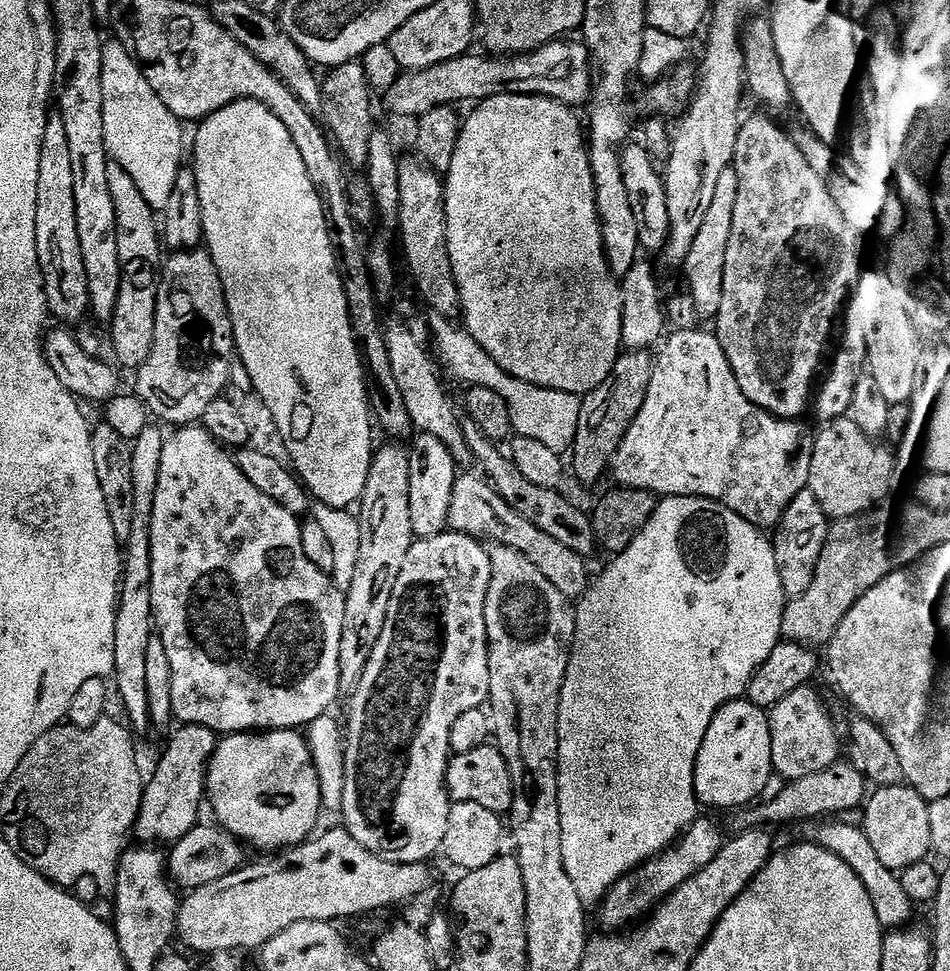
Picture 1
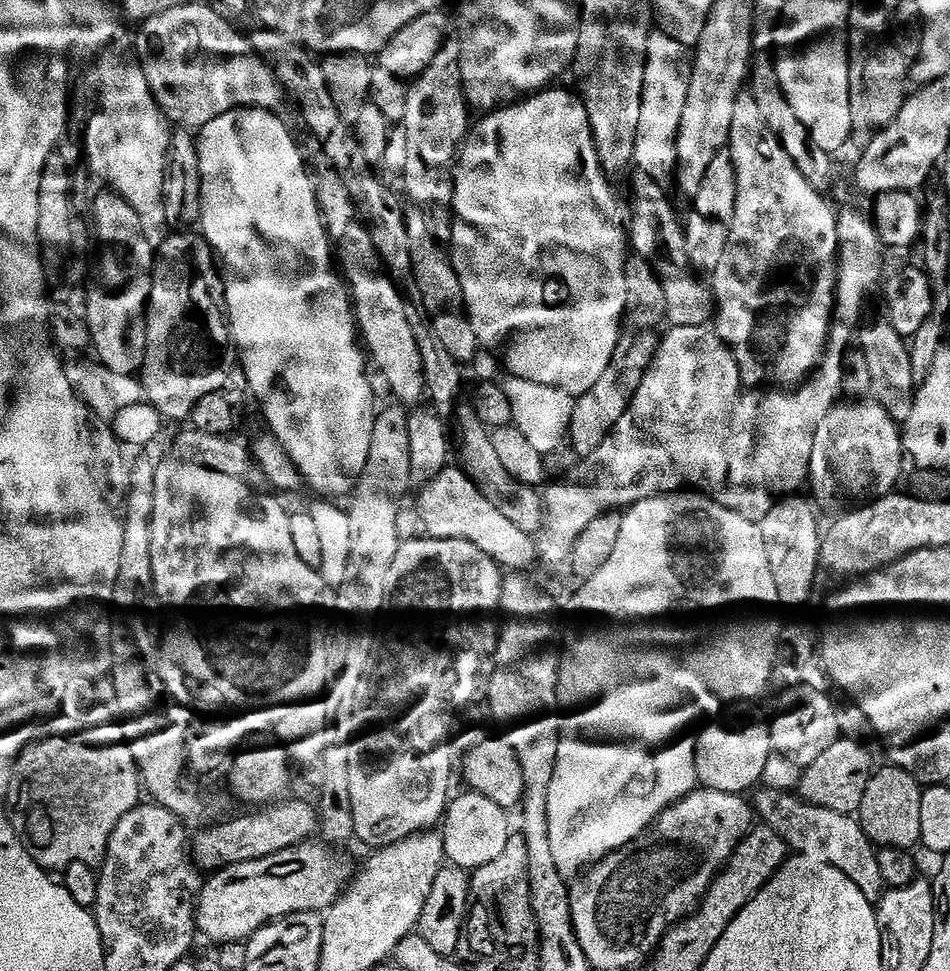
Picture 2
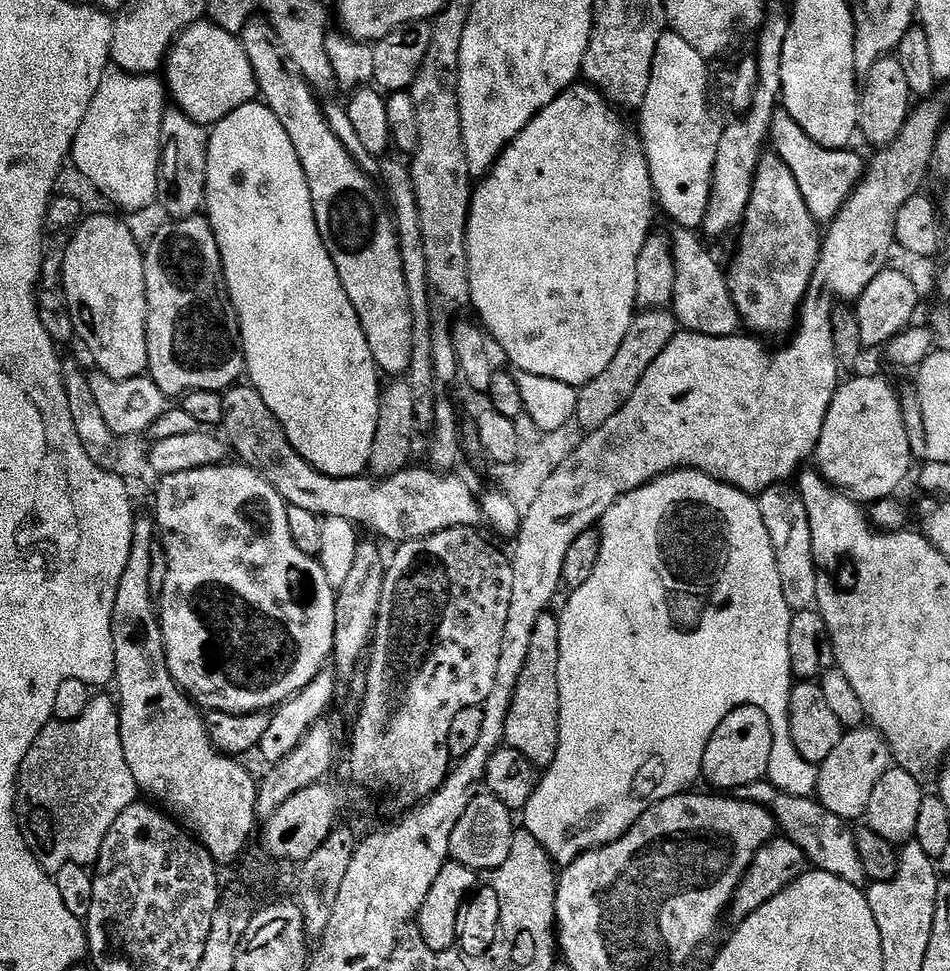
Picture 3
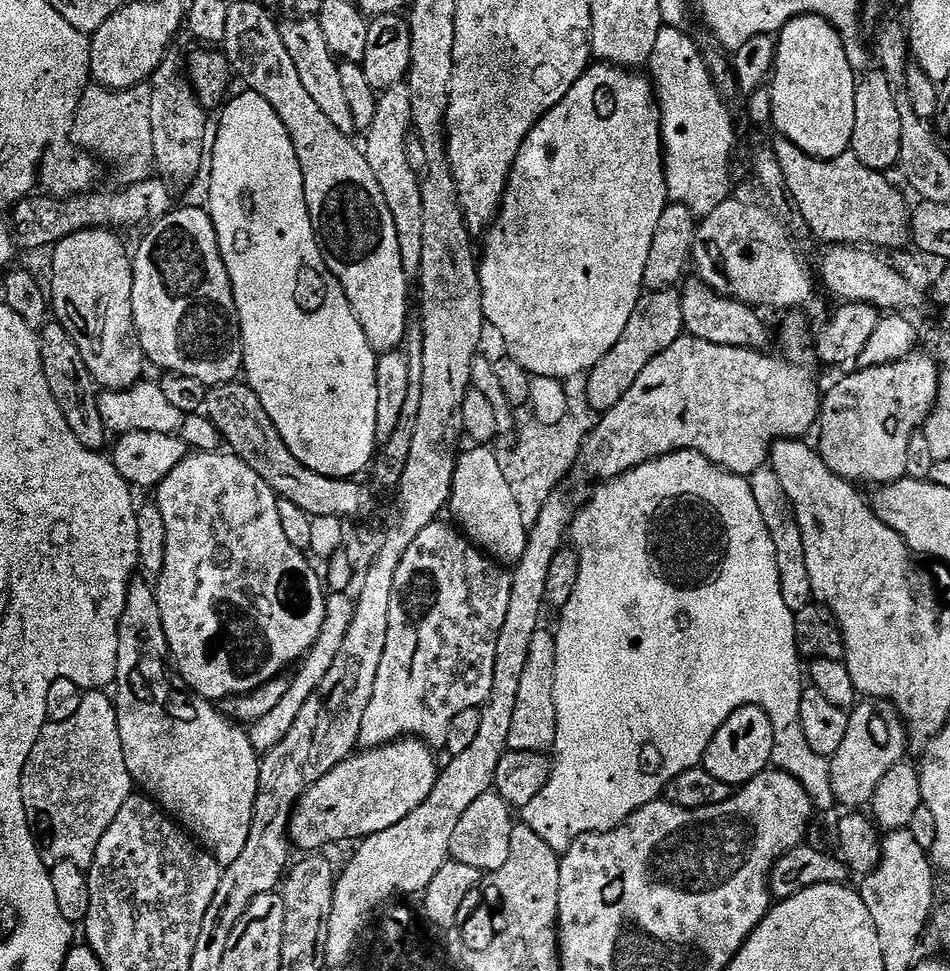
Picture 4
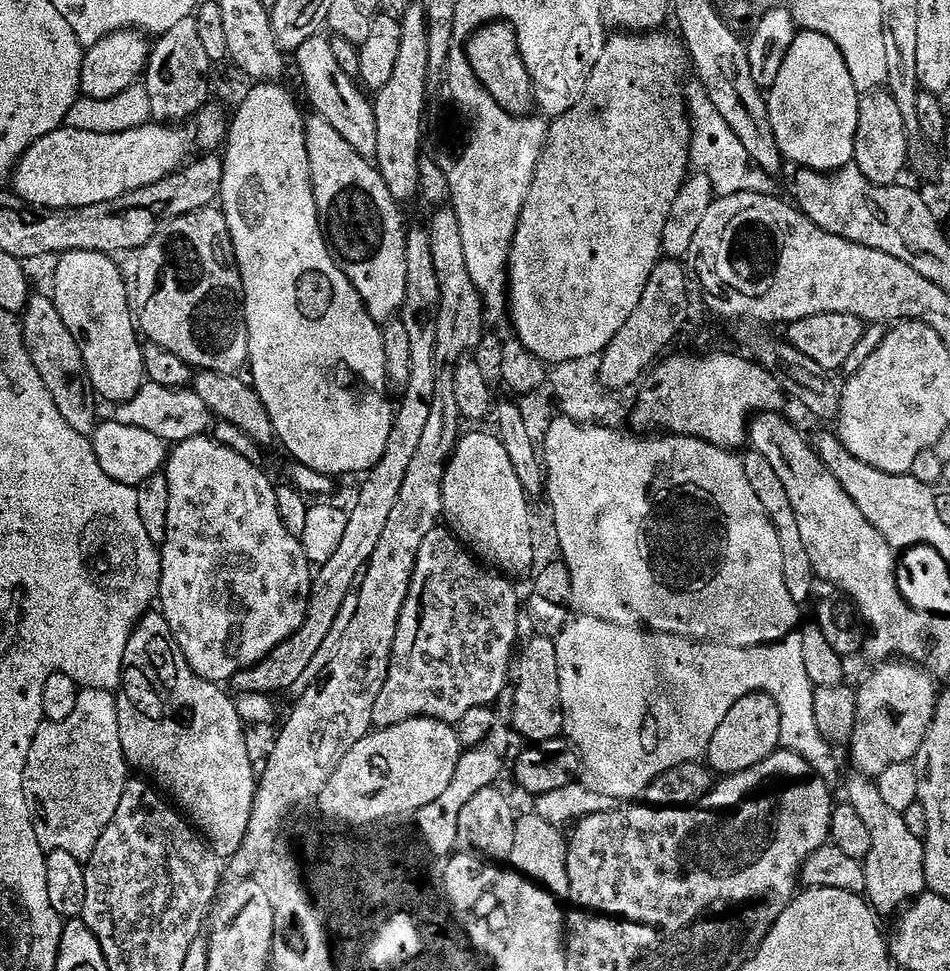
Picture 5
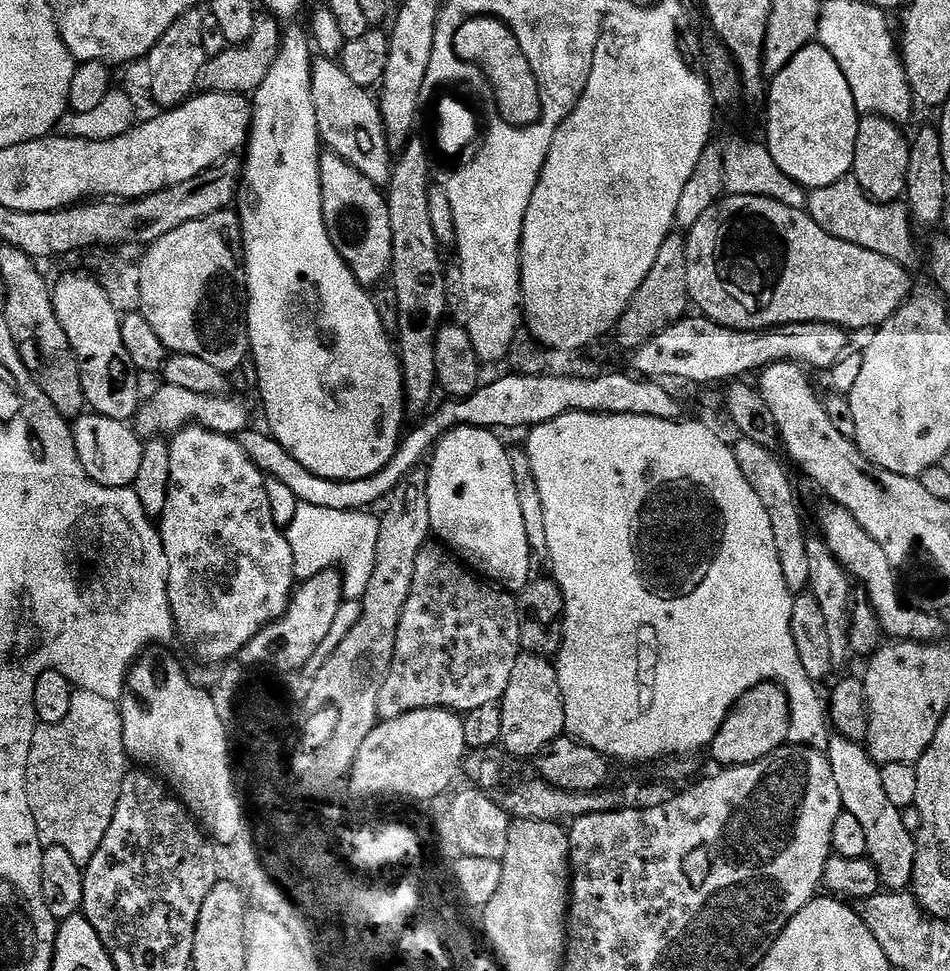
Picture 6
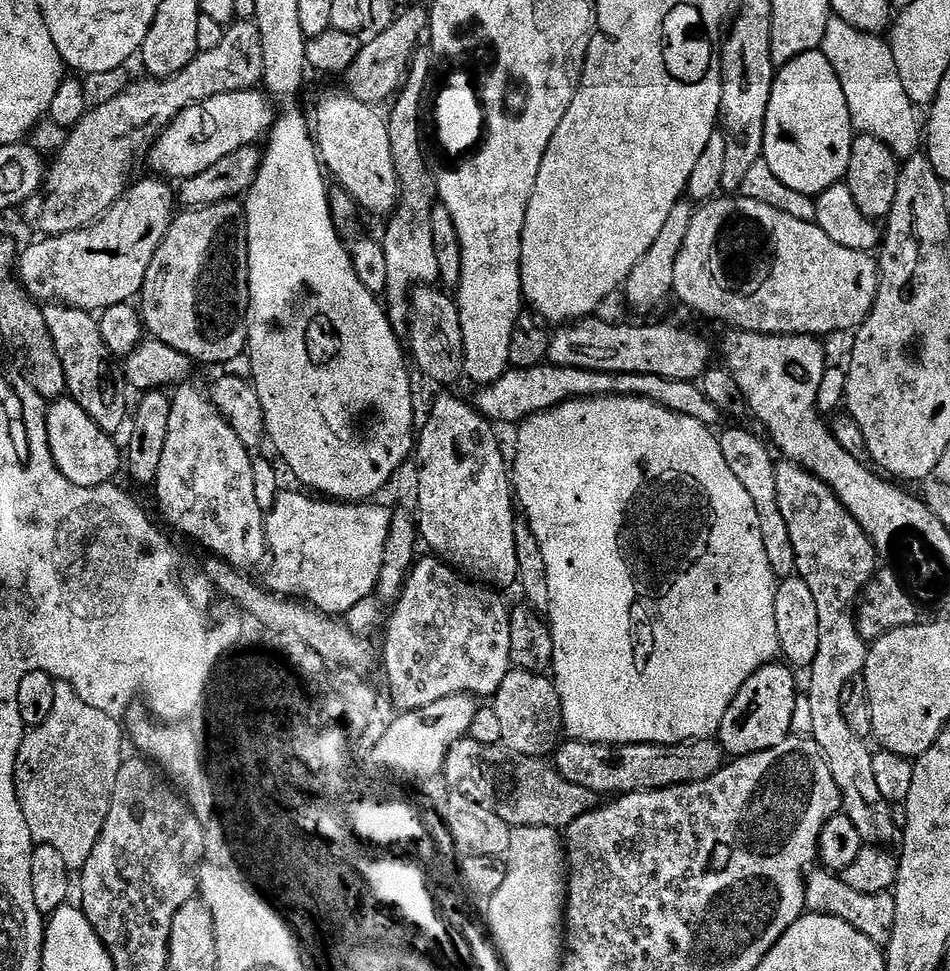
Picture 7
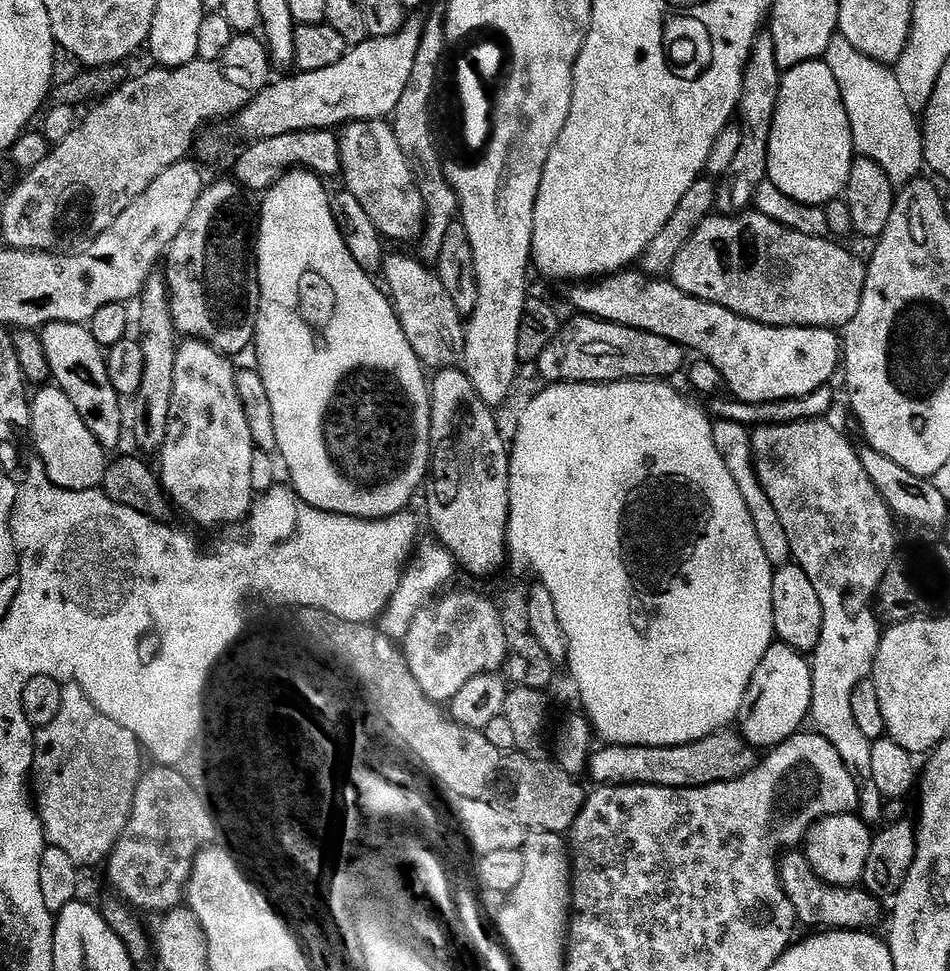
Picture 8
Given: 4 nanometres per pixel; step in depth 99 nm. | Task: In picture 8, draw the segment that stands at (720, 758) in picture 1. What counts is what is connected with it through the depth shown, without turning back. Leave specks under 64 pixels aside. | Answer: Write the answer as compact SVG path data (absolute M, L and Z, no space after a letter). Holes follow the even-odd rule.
M773 643L750 678L738 717L740 735L745 736L757 750L771 750L801 731L811 710L812 666L809 657L791 644Z

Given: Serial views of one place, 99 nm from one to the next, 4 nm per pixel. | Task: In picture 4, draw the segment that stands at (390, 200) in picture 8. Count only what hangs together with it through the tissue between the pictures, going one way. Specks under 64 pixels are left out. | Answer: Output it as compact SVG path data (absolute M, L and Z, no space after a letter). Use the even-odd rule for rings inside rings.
M302 16L299 18L288 18L292 20L283 21L280 24L282 42L286 42L286 51L290 53L290 59L302 78L302 86L306 86L310 98L321 108L322 114L342 130L342 134L352 136L357 131L354 126L354 117L350 114L350 105L342 90L342 74L340 64L333 56L330 46L326 46L326 37L322 34L322 26L319 19Z

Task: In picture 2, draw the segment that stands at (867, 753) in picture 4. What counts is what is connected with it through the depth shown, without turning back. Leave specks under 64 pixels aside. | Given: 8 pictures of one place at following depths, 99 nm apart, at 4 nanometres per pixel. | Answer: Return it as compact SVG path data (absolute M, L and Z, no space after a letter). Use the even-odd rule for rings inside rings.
M836 740L834 746L818 758L818 762L800 772L798 796L801 800L815 808L834 810L838 814L850 816L859 813L862 794L866 794L866 786L874 771L874 765L862 748L863 745L857 740Z

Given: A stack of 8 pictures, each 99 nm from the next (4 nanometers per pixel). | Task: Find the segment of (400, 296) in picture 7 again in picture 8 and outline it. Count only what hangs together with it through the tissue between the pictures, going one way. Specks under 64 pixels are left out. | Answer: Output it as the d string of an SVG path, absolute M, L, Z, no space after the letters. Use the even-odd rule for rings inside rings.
M427 17L424 23L422 42L418 42L418 58L414 58L414 70L410 74L410 82L406 86L402 98L398 101L396 111L390 117L394 134L398 138L398 146L402 146L402 154L410 162L414 170L414 178L418 182L418 190L422 190L424 199L424 232L418 241L418 256L424 262L439 261L442 254L442 242L448 236L452 224L457 223L460 211L460 199L456 196L454 186L443 173L441 145L428 129L428 115L434 112L432 95L436 92L436 75L440 72L440 63L444 60L444 17Z

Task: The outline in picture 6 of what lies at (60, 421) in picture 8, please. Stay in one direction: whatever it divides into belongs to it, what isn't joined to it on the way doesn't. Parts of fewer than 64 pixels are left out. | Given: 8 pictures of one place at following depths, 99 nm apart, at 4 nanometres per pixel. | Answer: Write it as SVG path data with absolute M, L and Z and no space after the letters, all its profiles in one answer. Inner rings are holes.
M85 414L75 421L72 437L82 470L90 474L94 482L107 488L131 488L141 469L145 441L135 427L125 421L106 418L95 414Z

